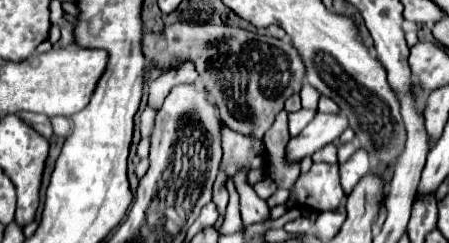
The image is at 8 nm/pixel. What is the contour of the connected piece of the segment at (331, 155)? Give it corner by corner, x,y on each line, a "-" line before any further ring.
329,143
323,149
319,149
313,155
313,161
315,163
321,163
321,161
325,161
325,163
337,163
337,147
335,147
335,143

